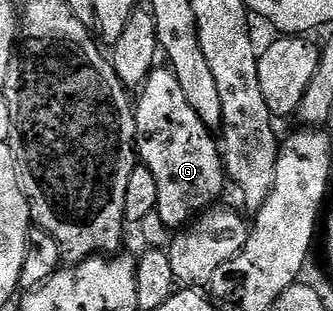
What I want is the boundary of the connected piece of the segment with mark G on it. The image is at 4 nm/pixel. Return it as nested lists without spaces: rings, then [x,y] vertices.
[[[157,67],[150,73],[145,84],[136,94],[135,112],[137,115],[137,156],[140,164],[147,166],[155,175],[156,211],[169,231],[181,231],[207,209],[216,206],[222,200],[220,197],[225,185],[227,189],[225,165],[221,162],[221,146],[218,138],[214,130],[208,129],[203,119],[195,115],[195,107],[187,103],[183,87],[179,87],[179,79],[168,67]]]

